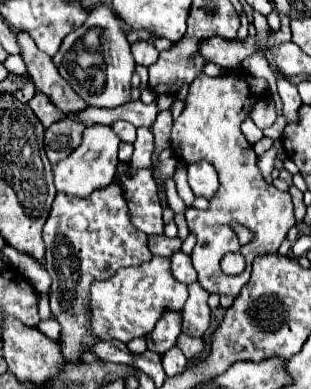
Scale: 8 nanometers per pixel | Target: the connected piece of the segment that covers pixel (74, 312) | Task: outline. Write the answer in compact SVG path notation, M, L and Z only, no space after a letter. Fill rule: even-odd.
M119 181L95 191L87 199L57 193L53 209L43 227L45 267L51 275L51 311L61 323L63 339L59 339L61 355L67 363L81 363L81 353L91 351L99 339L91 335L89 317L89 287L95 281L105 281L121 267L135 267L151 259L147 235L131 223L123 187Z

